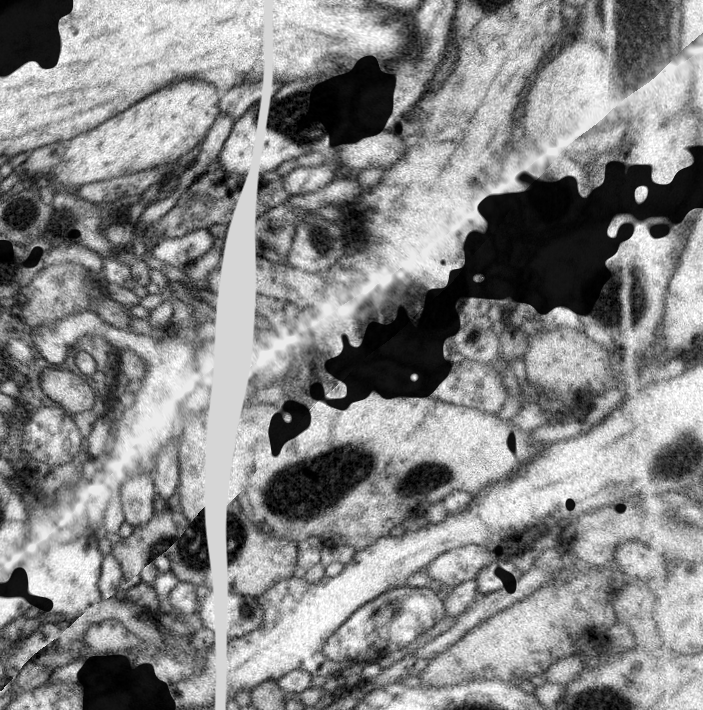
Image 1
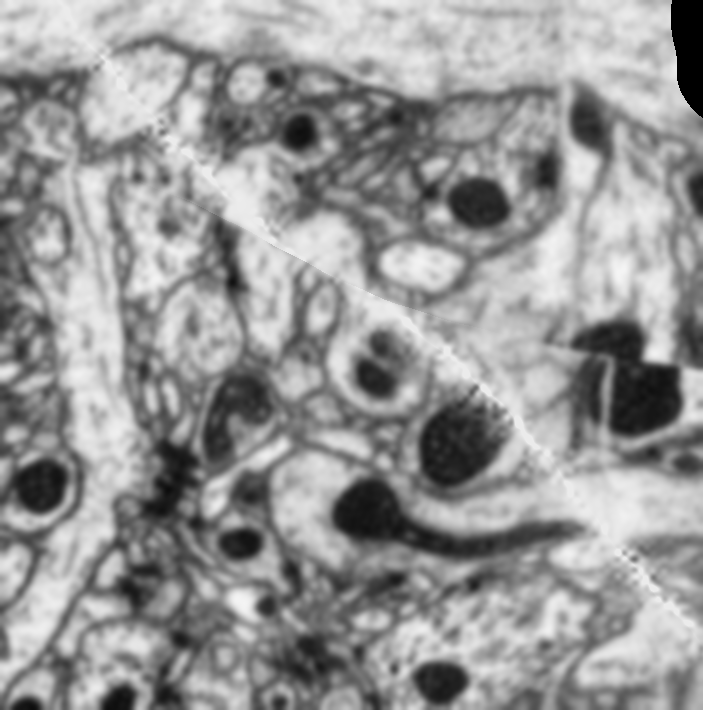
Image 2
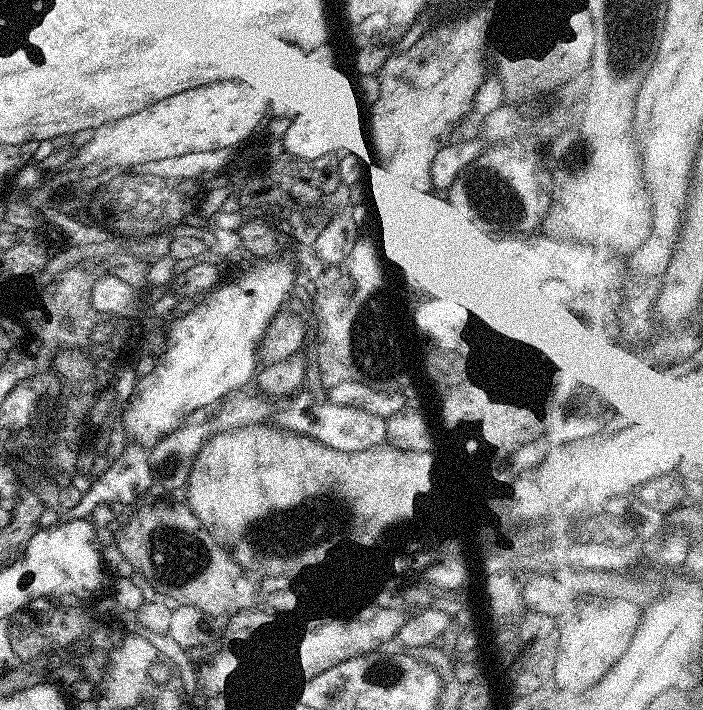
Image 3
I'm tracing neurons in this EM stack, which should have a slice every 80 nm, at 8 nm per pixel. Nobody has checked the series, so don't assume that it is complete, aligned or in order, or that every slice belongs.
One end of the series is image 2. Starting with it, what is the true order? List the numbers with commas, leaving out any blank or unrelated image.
2, 3, 1

